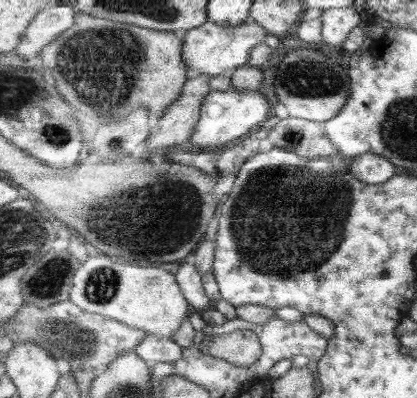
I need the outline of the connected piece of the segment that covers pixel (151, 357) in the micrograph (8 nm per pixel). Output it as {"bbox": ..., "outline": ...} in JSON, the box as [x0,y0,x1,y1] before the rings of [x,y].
{"bbox":[136,334,184,363],"outline":[[[147,334],[136,347],[136,353],[147,363],[175,363],[184,355],[184,347],[175,339],[162,339],[158,335]]]}

